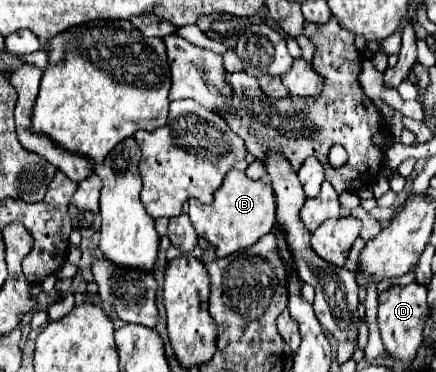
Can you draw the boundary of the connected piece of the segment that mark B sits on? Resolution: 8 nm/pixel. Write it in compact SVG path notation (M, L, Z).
M232 169L226 173L218 193L214 193L214 201L210 205L202 205L198 199L190 199L190 221L198 233L216 249L216 257L228 257L230 253L242 251L254 245L264 233L272 233L276 201L274 191L264 181L248 179L244 173Z

